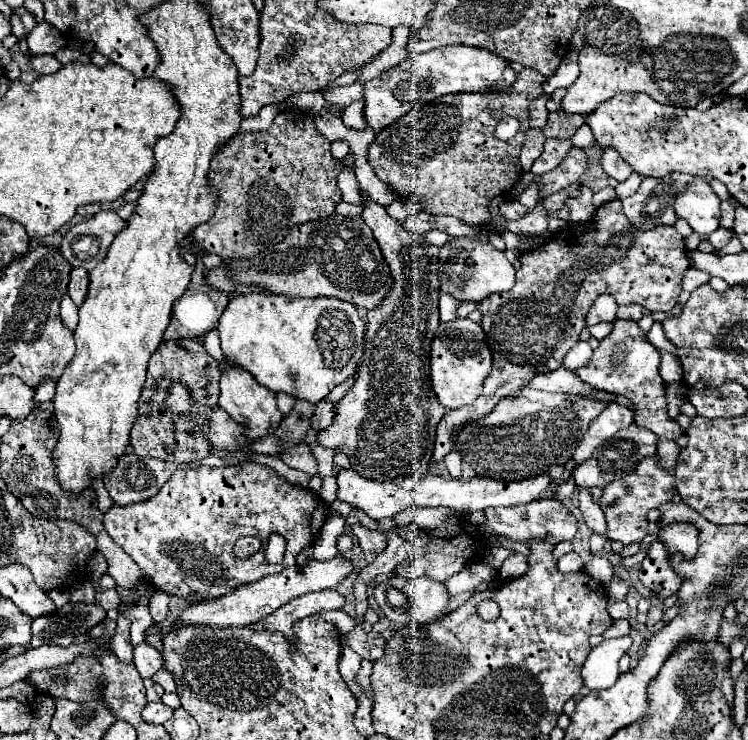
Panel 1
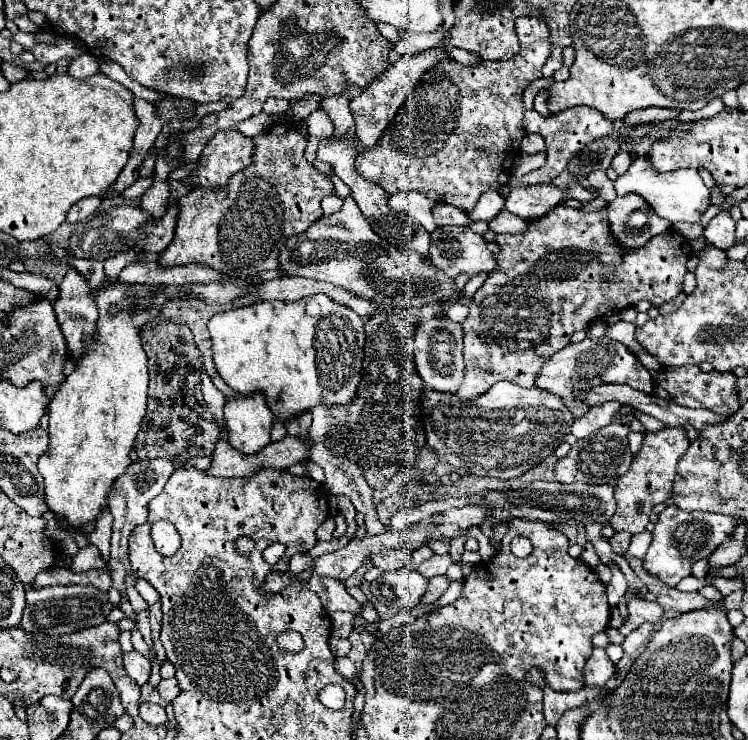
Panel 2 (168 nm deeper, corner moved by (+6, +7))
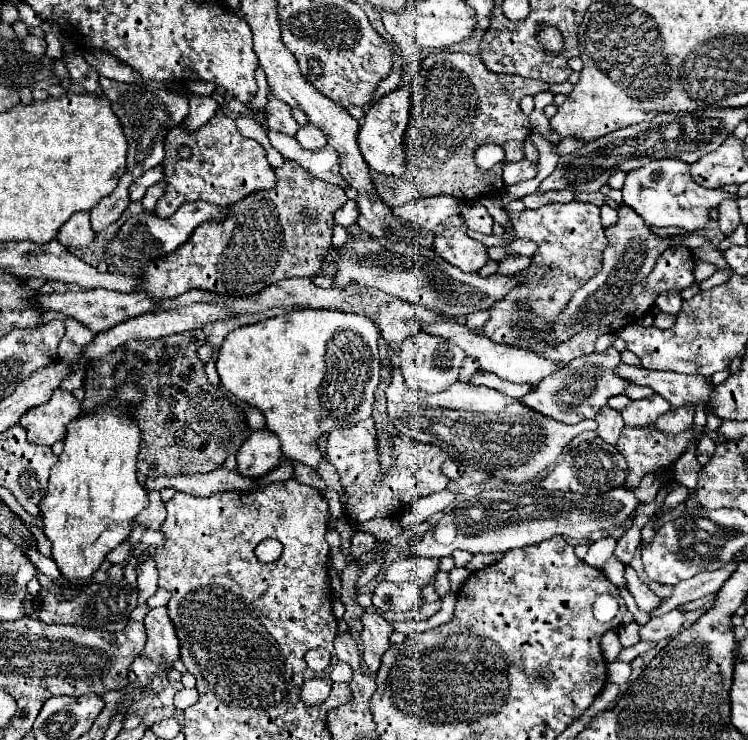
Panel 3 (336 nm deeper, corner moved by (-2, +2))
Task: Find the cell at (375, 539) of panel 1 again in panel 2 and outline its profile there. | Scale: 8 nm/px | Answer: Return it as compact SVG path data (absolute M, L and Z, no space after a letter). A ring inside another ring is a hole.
M384 549L384 551L376 553L376 555L370 555L372 565L380 567L380 569L386 569L386 571L404 567L408 563L408 559L410 559L410 553L398 551L398 549Z

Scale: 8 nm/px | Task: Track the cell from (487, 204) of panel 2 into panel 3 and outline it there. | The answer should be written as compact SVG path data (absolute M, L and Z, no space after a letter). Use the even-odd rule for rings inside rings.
M478 200L476 202L466 202L460 216L464 218L464 224L470 230L476 230L476 232L482 232L482 234L492 234L494 220Z

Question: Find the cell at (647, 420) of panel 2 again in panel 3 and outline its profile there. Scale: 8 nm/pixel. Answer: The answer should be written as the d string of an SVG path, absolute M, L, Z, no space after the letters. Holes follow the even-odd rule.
M658 394L650 396L650 398L642 398L642 400L634 400L630 402L624 410L622 410L622 418L628 426L654 426L656 418L660 414L666 414L666 410L670 410L672 406L660 398Z

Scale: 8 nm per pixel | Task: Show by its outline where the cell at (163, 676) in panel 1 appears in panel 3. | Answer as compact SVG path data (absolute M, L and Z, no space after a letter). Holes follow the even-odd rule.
M182 688L176 696L174 696L174 706L179 710L186 710L188 706L198 702L198 690L196 688Z

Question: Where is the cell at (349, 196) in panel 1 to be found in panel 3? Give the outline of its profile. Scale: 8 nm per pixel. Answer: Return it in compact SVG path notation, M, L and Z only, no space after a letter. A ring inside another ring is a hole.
M372 238L348 242L344 248L334 252L334 260L338 262L338 272L334 276L338 288L350 284L378 288L398 296L400 300L416 302L434 310L444 310L446 314L456 314L458 318L466 318L468 314L478 310L488 310L512 288L522 284L520 276L492 274L488 278L482 278L480 274L466 274L462 270L456 270L456 266L444 262L434 254L434 250L406 242L396 242L396 246L392 246L392 242L372 242Z

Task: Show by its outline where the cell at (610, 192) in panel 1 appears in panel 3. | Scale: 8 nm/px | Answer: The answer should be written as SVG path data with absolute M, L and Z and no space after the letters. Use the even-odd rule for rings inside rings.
M652 160L636 170L630 170L622 188L622 202L640 214L652 226L680 226L688 232L704 230L708 224L708 212L726 198L732 198L720 188L704 188L694 182L690 166L682 160Z

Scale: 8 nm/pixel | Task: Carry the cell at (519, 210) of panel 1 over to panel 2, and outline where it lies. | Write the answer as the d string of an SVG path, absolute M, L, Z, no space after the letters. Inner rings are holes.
M552 183L534 185L532 189L516 189L506 197L506 209L522 219L538 219L552 209L560 199L562 191Z

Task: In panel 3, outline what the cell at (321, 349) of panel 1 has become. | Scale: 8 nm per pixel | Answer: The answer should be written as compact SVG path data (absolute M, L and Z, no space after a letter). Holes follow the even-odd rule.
M294 310L294 312L286 312L282 316L276 318L268 318L264 322L252 324L252 326L244 326L244 328L236 328L234 332L228 334L228 338L224 340L224 344L220 346L220 354L216 360L216 370L220 376L220 384L240 402L250 404L254 408L258 408L264 418L266 418L266 428L270 432L274 432L282 444L282 454L284 458L296 460L300 464L306 464L310 468L318 468L318 462L322 458L322 452L318 450L318 442L326 432L332 432L336 426L356 426L358 422L370 418L372 412L372 404L374 404L374 390L378 388L378 384L382 382L380 378L380 358L378 358L378 330L376 324L368 322L368 318L360 318L358 314L336 314L336 312L328 312L328 310Z

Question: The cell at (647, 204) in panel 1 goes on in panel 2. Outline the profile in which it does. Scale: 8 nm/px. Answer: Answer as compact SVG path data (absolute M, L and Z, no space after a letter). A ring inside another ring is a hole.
M628 193L608 203L608 221L620 245L630 249L644 245L650 237L672 227L672 223L658 217L648 201L638 193Z

